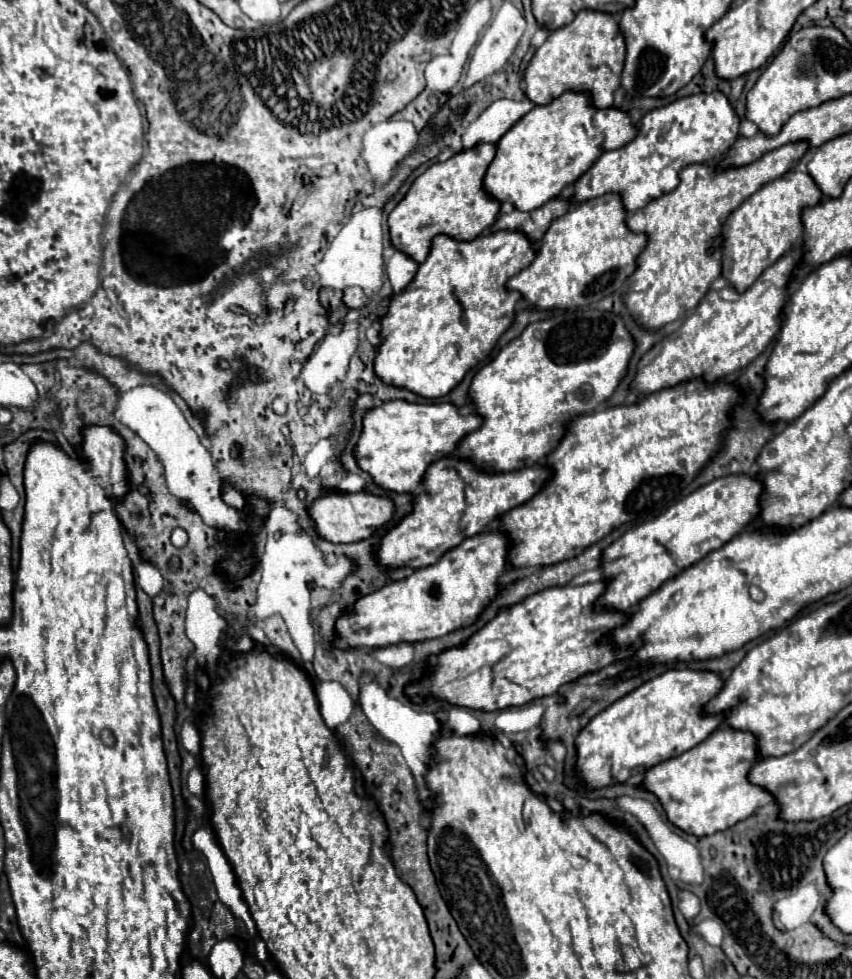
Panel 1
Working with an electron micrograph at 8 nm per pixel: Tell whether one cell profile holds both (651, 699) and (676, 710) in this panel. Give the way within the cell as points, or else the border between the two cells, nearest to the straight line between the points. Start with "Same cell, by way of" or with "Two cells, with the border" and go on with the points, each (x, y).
Same cell, by way of (673, 705)

